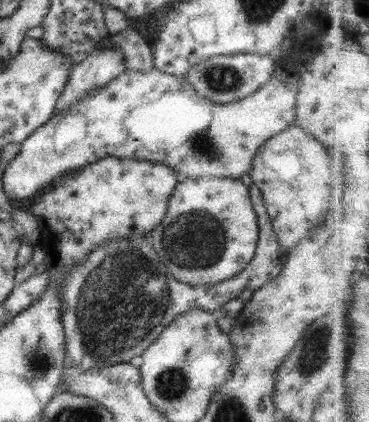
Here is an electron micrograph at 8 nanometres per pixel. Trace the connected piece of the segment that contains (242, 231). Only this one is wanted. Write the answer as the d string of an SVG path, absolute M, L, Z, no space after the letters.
M182 177L168 201L165 217L153 228L148 239L159 261L183 284L214 285L233 278L254 258L258 244L257 214L252 208L248 186L239 178Z

